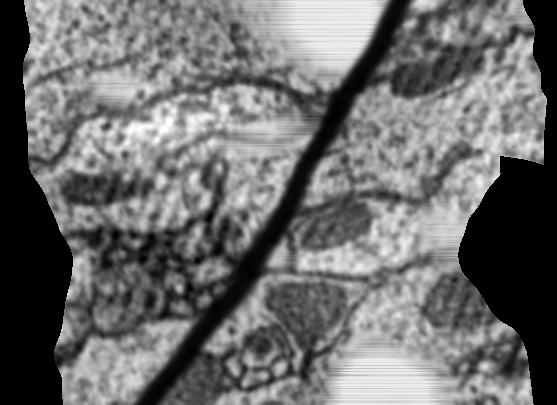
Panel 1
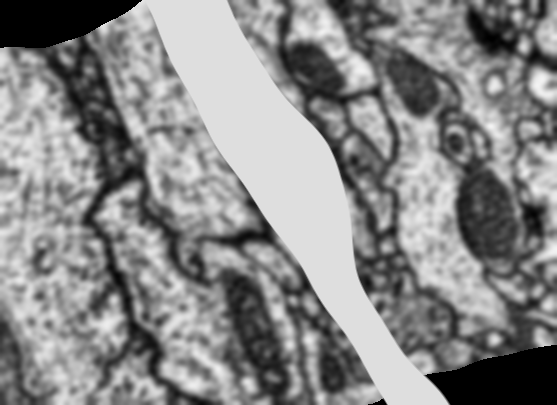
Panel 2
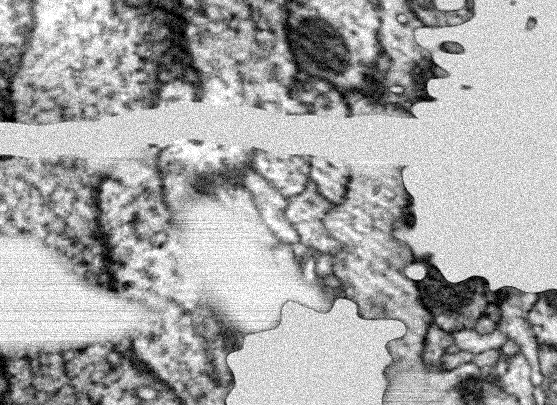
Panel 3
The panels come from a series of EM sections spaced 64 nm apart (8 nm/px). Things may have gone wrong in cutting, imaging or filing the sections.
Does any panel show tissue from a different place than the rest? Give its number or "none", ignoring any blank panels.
none

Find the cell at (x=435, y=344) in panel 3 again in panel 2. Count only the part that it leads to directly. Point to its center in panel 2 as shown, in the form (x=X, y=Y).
(x=513, y=289)

